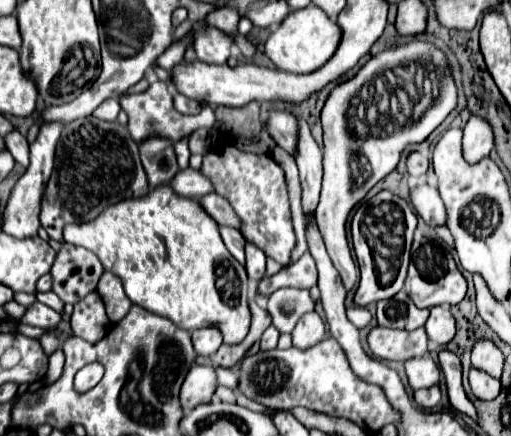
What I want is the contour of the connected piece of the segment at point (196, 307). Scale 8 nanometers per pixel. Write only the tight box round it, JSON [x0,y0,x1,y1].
[63,186,251,344]

